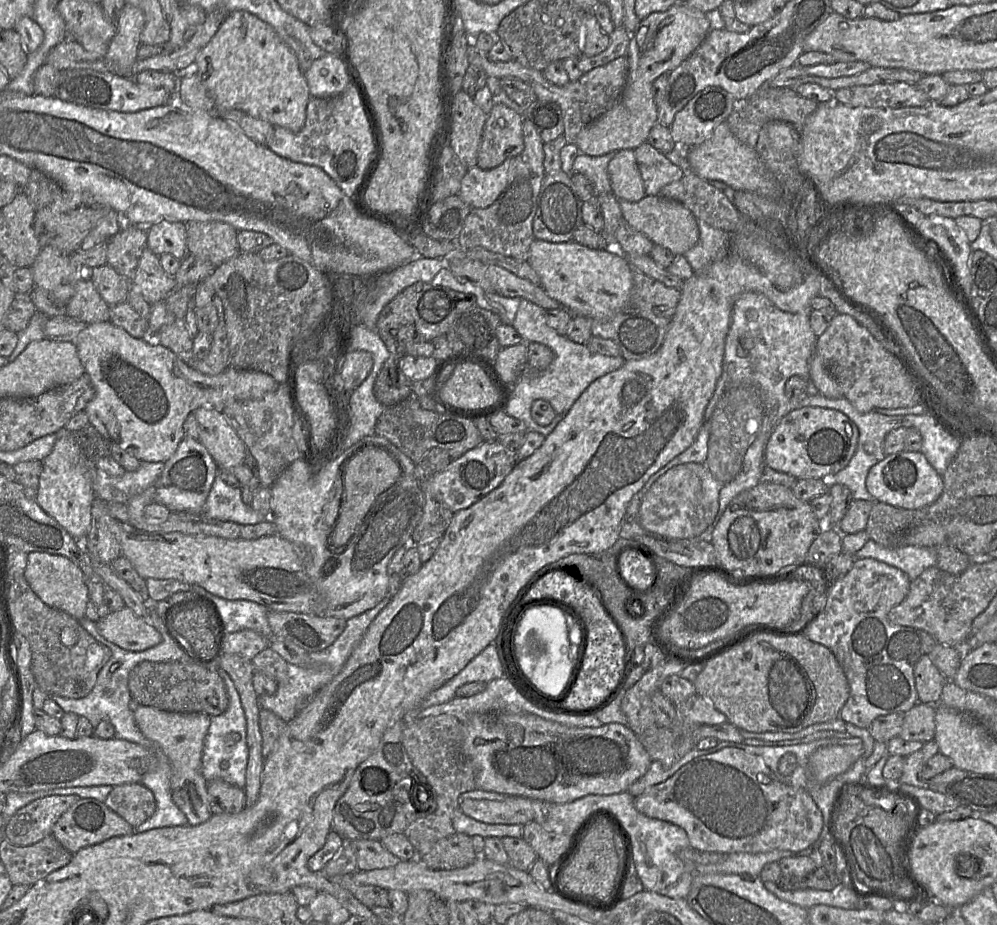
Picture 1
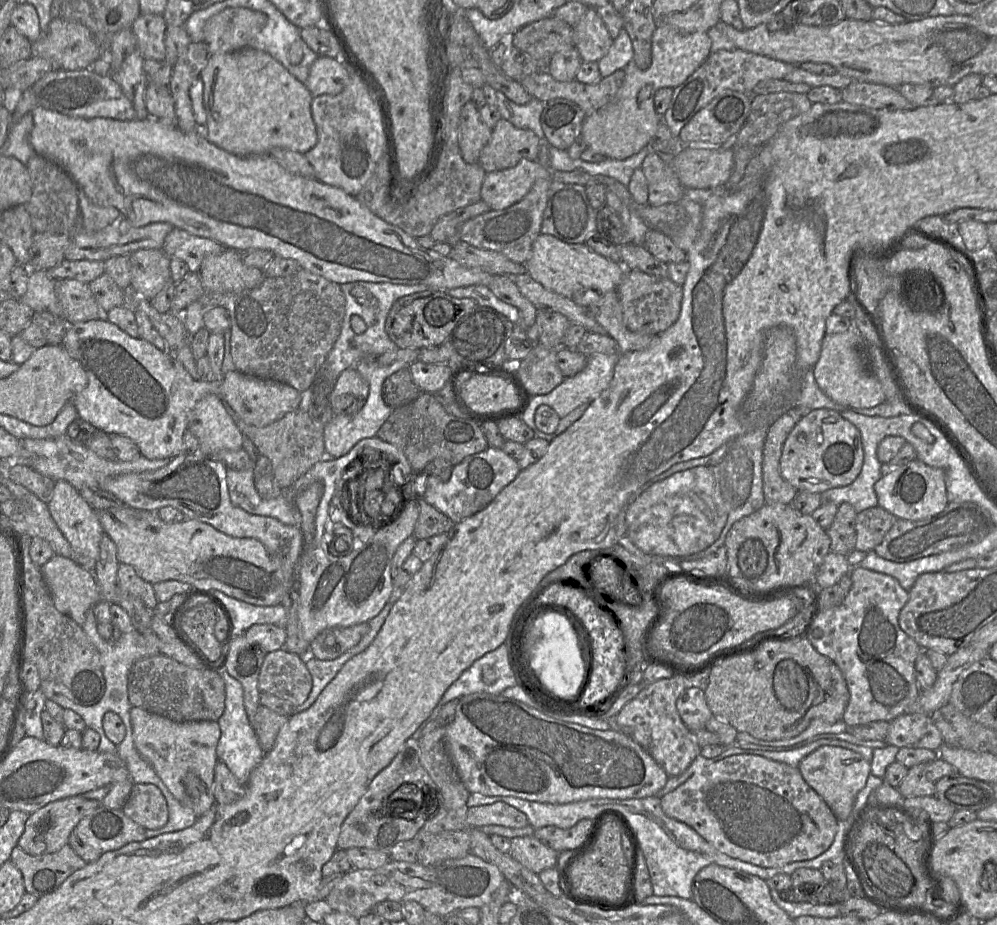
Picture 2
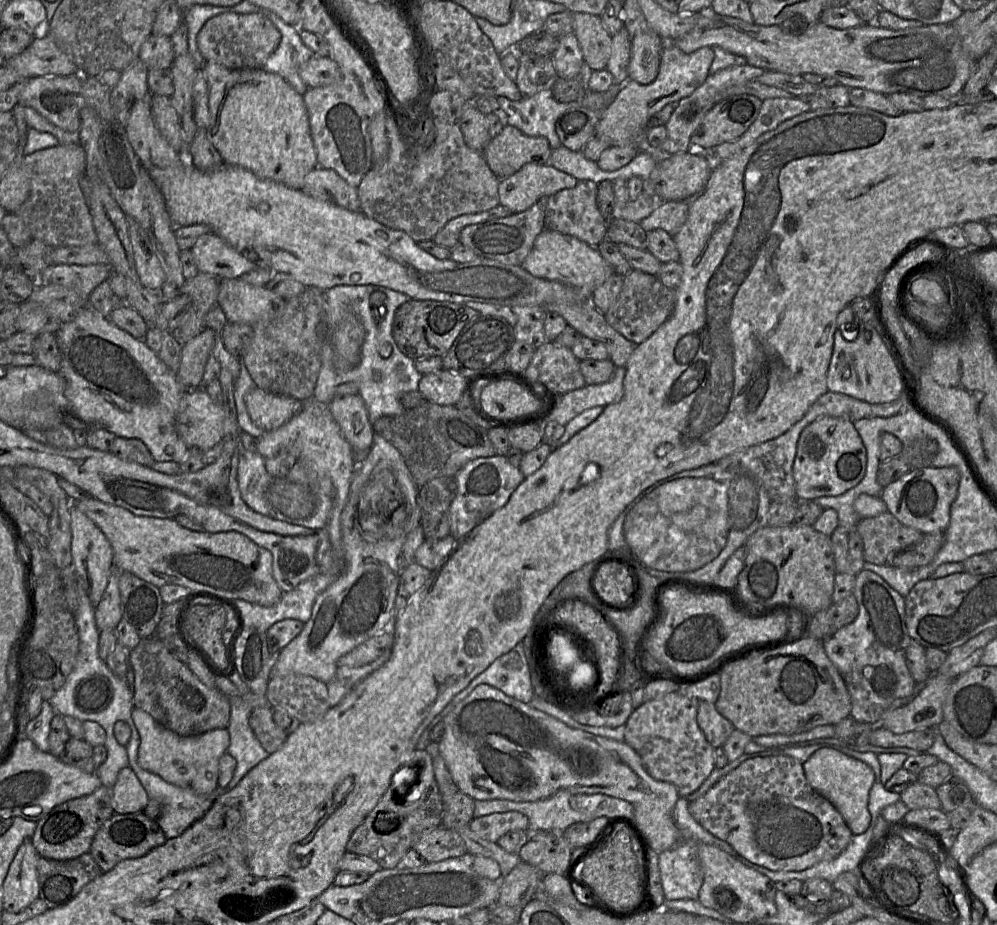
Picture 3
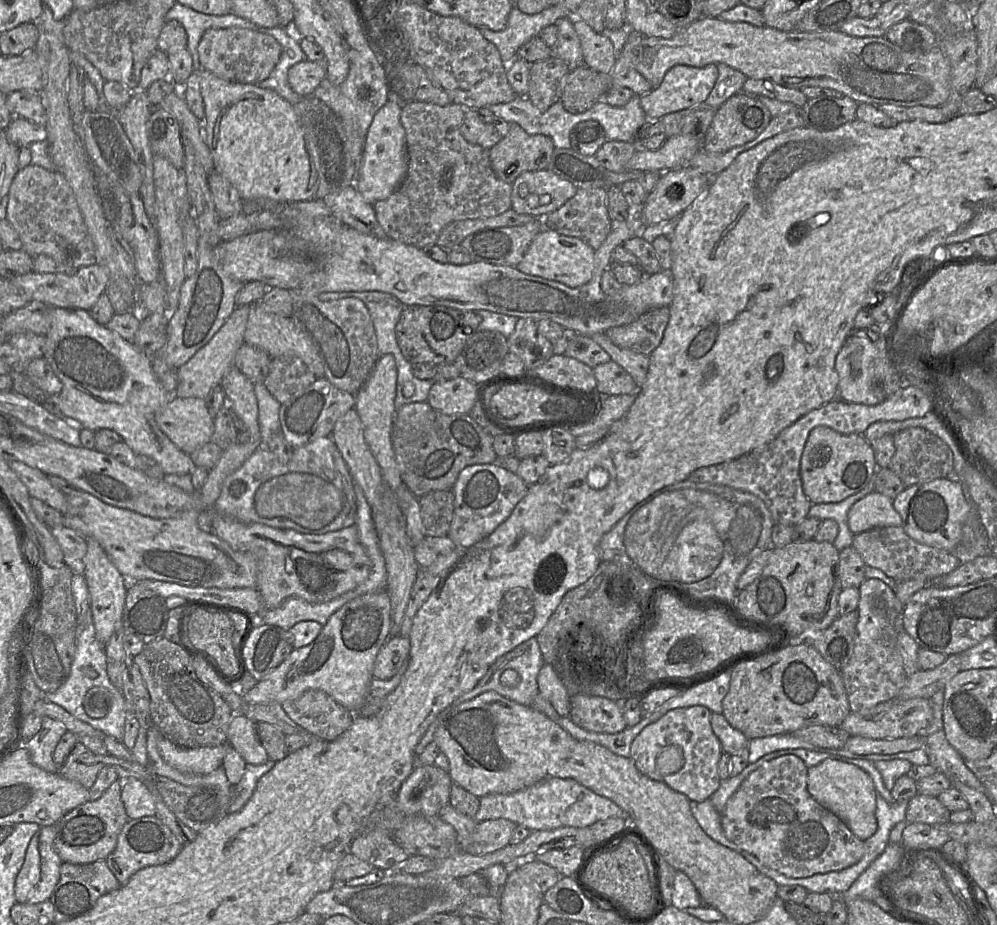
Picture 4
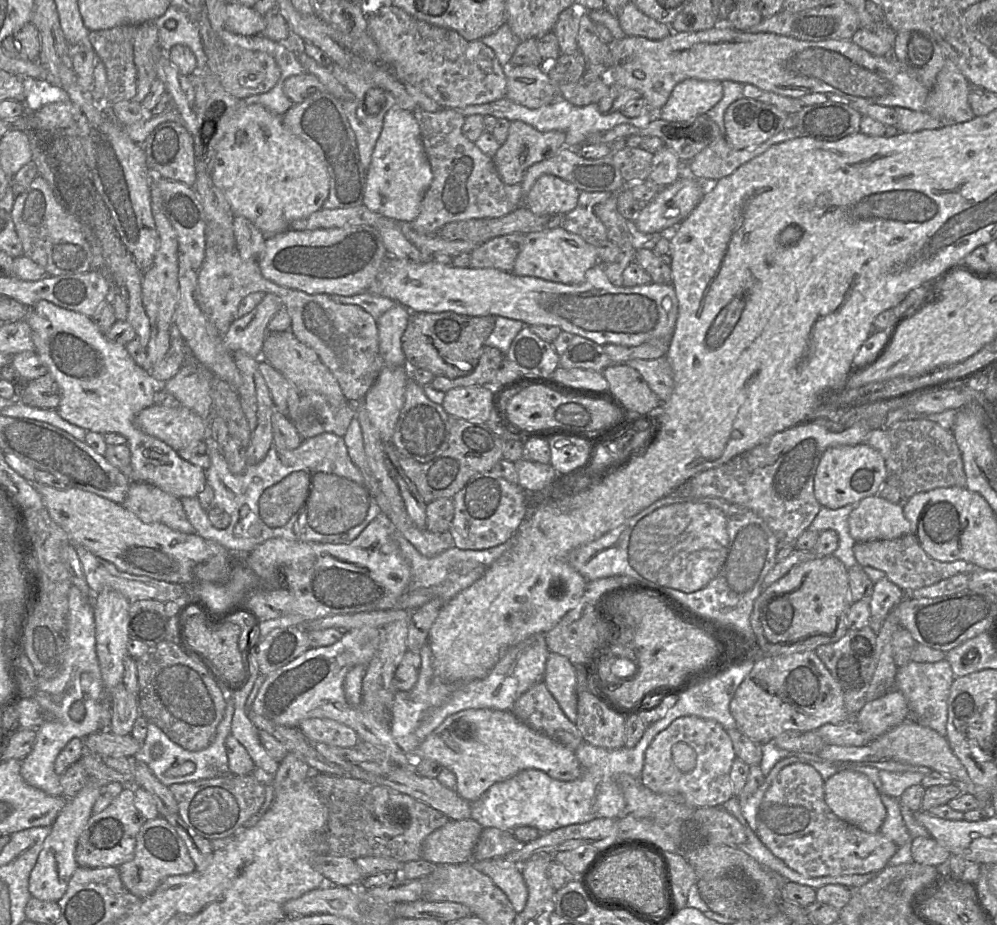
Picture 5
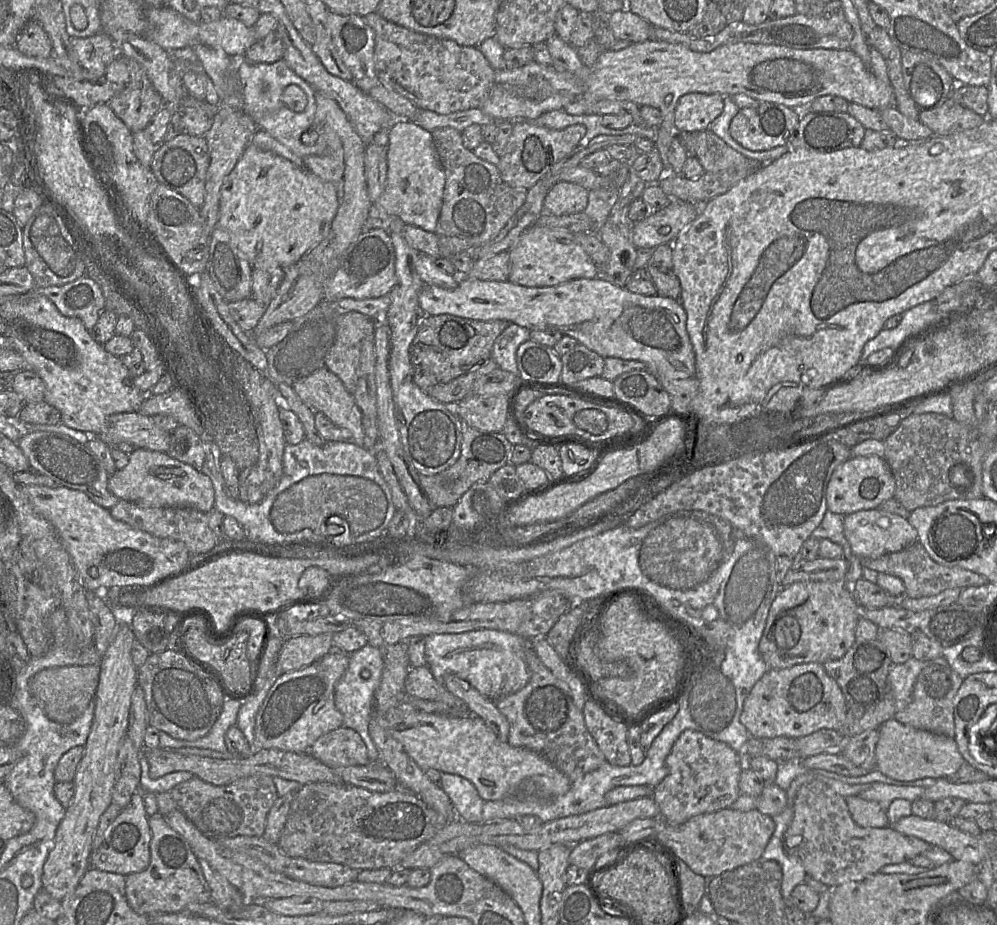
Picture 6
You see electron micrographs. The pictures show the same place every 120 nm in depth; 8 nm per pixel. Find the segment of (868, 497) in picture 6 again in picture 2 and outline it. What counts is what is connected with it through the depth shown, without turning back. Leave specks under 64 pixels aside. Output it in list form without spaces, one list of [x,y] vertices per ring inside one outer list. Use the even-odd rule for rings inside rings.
[[[812,409],[801,416],[786,437],[779,470],[797,491],[822,493],[851,484],[861,471],[863,459],[860,432],[851,422],[835,410]]]

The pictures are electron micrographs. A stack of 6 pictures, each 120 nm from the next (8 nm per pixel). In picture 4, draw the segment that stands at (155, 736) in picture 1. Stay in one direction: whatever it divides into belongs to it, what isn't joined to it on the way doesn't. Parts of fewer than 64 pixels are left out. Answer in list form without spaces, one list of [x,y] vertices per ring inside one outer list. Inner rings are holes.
[[[164,737],[157,741],[157,749],[165,762],[180,772],[195,775],[210,774],[220,767],[229,746],[226,741],[217,746],[183,748]]]

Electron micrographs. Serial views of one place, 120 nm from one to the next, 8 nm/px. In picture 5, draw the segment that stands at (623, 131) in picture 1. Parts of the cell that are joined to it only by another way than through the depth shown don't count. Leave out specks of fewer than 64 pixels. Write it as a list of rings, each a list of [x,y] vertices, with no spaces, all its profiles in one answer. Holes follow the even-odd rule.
[[[686,79],[672,90],[667,102],[659,110],[658,118],[682,122],[707,114],[723,97],[722,83]]]

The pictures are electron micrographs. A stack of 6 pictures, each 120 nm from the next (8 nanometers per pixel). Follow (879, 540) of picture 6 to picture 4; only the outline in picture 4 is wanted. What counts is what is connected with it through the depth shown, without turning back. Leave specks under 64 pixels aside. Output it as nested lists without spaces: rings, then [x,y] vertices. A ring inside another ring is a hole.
[[[875,489],[848,511],[848,526],[855,535],[872,528],[902,526],[902,518],[893,507],[893,500]]]

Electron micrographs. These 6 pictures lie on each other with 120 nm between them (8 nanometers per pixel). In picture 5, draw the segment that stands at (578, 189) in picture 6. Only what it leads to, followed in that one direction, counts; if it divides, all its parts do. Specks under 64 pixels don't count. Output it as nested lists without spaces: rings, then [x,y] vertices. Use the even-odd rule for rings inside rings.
[[[545,174],[524,196],[523,205],[538,215],[565,215],[577,206],[579,194],[572,183]]]

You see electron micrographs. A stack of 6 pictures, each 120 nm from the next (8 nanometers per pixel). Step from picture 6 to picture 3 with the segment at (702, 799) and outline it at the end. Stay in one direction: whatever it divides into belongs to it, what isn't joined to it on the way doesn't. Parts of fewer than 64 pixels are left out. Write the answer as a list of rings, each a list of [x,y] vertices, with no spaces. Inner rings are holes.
[[[671,692],[642,703],[624,724],[624,742],[641,758],[654,779],[675,785],[679,796],[697,791],[715,768],[715,749],[697,723],[699,700]]]

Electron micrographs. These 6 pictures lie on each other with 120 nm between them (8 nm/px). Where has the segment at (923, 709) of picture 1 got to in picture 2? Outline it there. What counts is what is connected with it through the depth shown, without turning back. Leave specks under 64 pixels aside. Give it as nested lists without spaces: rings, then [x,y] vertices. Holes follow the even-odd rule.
[[[907,712],[890,722],[886,744],[938,751],[943,738],[930,715]]]

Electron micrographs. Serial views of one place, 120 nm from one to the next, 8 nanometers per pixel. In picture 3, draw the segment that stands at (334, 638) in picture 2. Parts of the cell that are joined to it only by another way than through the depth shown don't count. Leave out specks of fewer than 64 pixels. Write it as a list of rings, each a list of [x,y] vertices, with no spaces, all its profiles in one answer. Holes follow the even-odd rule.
[[[392,632],[378,634],[343,655],[338,667],[359,667],[370,663],[386,663],[392,652],[394,635]]]

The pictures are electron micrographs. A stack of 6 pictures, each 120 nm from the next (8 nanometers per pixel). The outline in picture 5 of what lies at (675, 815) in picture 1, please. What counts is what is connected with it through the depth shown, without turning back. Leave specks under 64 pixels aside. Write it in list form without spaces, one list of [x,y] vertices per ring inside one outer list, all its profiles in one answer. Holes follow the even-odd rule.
[[[801,762],[785,766],[772,781],[766,777],[755,833],[774,856],[806,878],[876,875],[899,848],[879,832],[870,834],[839,819],[825,802],[823,778]]]

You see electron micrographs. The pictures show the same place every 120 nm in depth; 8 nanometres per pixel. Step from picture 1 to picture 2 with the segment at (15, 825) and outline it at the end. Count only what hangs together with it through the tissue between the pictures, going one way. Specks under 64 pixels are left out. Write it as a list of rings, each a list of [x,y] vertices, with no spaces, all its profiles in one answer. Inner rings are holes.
[[[72,796],[48,803],[28,816],[17,847],[29,855],[55,853],[68,845],[69,836],[79,821],[101,805],[101,802],[81,796]]]

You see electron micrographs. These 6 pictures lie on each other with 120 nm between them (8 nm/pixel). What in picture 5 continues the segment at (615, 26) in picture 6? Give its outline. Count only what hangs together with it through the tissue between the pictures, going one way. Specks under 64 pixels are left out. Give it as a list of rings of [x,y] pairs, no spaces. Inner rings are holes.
[[[631,2],[624,6],[617,19],[627,37],[644,37],[659,41],[672,33],[669,25],[659,23],[645,15]]]

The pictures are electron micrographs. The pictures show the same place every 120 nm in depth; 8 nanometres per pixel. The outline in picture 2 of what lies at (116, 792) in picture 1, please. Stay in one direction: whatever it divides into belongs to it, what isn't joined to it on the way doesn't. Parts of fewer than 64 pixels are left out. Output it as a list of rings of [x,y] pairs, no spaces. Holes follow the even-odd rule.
[[[134,784],[122,812],[145,829],[158,829],[168,821],[168,805],[153,784]]]

